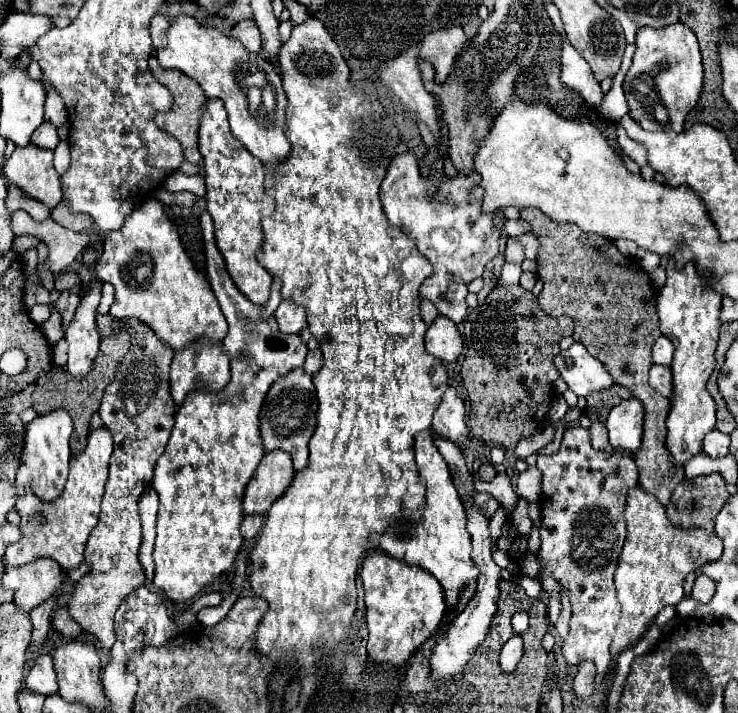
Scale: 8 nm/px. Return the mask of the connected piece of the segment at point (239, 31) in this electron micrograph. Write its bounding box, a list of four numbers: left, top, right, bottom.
[232,21,262,53]

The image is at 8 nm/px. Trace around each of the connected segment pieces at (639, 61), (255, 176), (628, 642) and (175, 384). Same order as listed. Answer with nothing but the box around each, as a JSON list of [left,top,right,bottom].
[[624,23,702,133],[200,99,274,305],[610,487,722,661],[170,341,230,405]]

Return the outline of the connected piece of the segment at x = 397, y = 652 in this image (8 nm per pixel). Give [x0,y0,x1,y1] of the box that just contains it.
[360,553,446,667]

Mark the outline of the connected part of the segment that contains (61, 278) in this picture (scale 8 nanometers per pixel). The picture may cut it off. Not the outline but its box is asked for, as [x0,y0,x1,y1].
[54,271,80,291]

